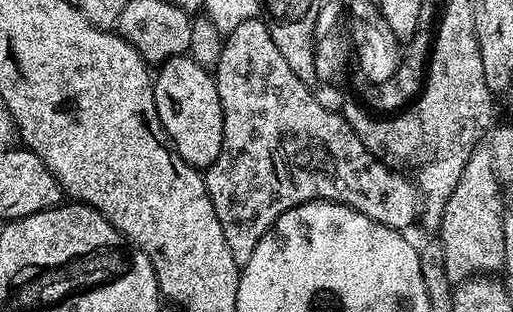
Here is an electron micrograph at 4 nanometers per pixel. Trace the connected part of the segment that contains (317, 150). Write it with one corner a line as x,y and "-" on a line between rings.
264,18
243,21
224,36
215,78
219,101
223,105
223,149
219,149
219,157
204,168
203,174
215,217
219,217
223,229
223,241
227,241
227,249
231,249
231,257
235,257
238,267
245,267
247,261
251,261
255,245
259,245
280,215
300,203
312,203
314,199
345,203
371,217
371,221
379,221
402,233
408,232
408,227
420,220
423,200
416,182
408,174
400,175
387,164
380,163
377,160
380,158
359,141
355,129
347,125
340,111
328,111
315,101
310,87
291,73
291,65
287,65
275,41
271,41

